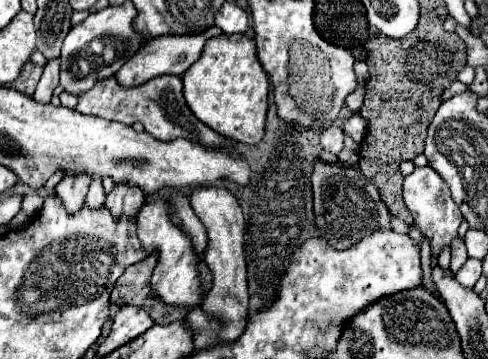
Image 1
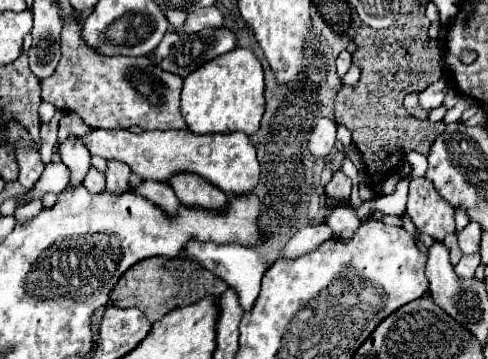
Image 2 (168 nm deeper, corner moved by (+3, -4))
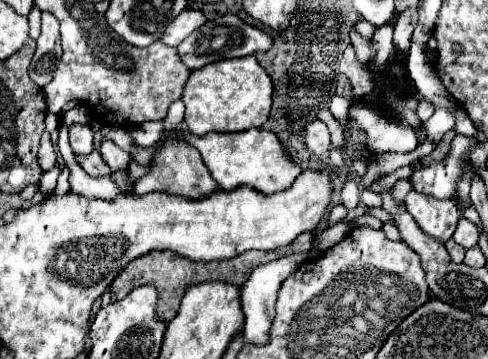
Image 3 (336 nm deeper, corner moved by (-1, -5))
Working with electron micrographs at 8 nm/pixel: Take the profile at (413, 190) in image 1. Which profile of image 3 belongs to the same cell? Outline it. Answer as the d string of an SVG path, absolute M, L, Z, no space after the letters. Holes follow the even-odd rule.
M411 190L405 198L407 212L417 220L419 228L439 242L447 242L459 222L455 200L437 200L433 196Z

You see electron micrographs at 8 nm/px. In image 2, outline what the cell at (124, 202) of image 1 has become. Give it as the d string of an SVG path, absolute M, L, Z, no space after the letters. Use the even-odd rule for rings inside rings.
M107 161L107 193L125 193L129 189L129 165L123 165L121 161Z

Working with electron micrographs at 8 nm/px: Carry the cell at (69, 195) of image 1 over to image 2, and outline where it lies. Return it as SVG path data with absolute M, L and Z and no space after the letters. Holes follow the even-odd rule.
M67 137L61 147L59 147L61 161L69 167L71 171L71 185L77 187L83 183L87 169L91 167L91 153L89 149L75 137Z

